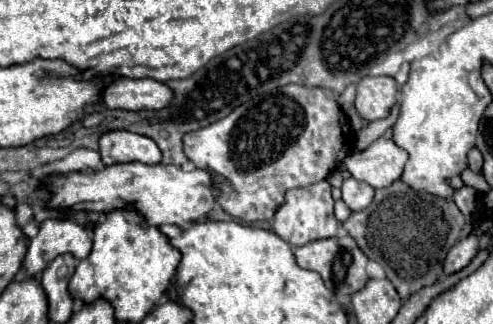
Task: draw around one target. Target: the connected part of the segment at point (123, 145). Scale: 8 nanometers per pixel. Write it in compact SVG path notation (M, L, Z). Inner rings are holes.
M111 131L99 139L103 165L141 161L147 165L161 163L161 151L149 137L131 131Z

